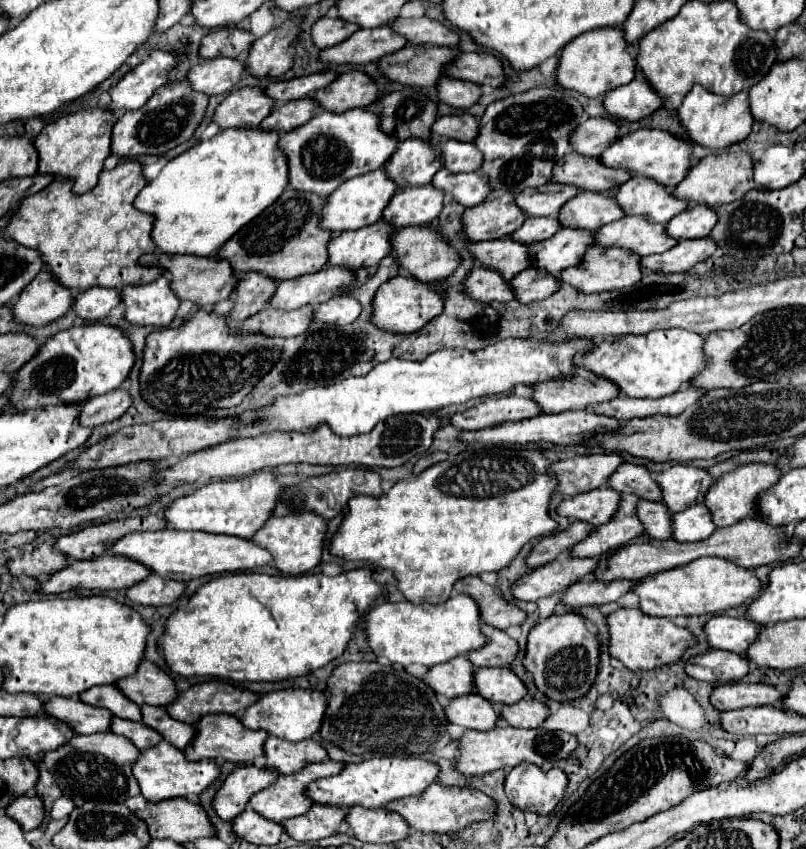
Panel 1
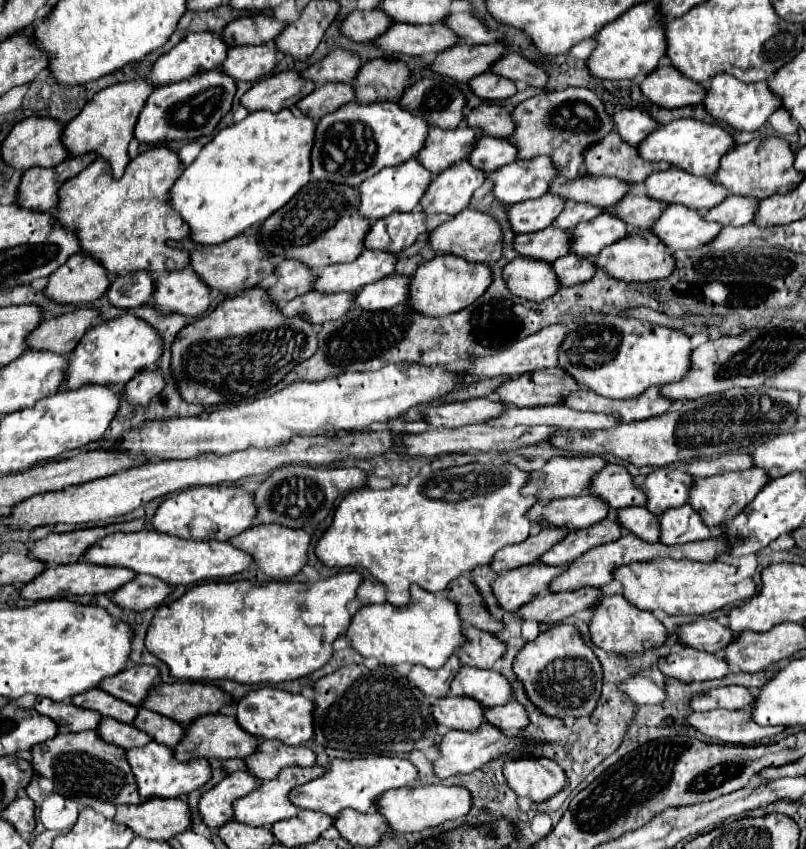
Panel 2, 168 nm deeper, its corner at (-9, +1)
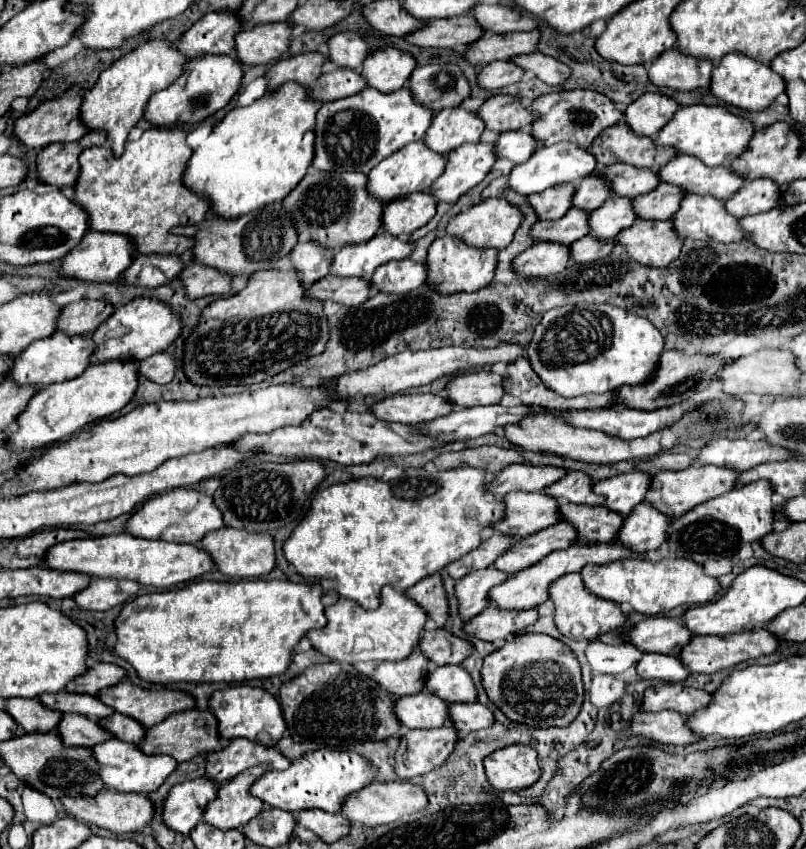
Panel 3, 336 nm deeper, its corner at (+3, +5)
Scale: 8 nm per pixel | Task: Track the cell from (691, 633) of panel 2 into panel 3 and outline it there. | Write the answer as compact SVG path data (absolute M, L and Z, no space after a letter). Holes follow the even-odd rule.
M648 617L620 635L626 643L642 653L662 653L678 657L680 649L690 641L690 631L670 617Z

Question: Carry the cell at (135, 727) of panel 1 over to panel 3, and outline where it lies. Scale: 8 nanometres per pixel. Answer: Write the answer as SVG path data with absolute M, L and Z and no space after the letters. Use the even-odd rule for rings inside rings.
M62 715L56 733L62 737L62 743L66 743L66 747L92 747L96 743L112 739L112 735L98 727L96 721L90 721L82 715Z

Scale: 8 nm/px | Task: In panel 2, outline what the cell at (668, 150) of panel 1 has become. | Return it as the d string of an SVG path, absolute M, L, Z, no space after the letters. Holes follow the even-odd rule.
M676 119L668 125L658 127L652 131L636 149L642 159L646 161L666 161L682 171L688 171L698 177L710 177L718 171L720 157L732 147L732 137L728 131L718 123L704 123L694 119Z

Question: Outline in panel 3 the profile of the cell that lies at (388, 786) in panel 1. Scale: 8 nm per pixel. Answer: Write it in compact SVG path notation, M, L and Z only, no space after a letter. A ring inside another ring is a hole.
M322 747L304 753L300 759L292 761L290 767L284 771L266 771L266 775L258 777L256 783L250 787L250 795L262 799L270 807L278 807L290 813L302 809L322 809L326 813L338 813L342 801L350 793L374 781L376 771L372 771L370 767L372 765L358 753Z

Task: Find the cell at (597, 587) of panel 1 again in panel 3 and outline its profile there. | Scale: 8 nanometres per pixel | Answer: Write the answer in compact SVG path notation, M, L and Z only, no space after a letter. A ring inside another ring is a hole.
M486 607L482 613L478 613L474 619L470 619L464 625L464 631L472 637L478 637L482 641L494 641L504 639L510 633L518 633L532 625L538 619L536 609L530 611L500 611L496 607Z

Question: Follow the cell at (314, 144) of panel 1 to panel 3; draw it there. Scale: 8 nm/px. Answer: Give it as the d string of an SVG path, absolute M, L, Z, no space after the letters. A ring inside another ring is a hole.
M366 87L352 97L328 101L316 117L316 157L312 167L320 171L370 173L386 155L392 155L406 143L420 141L432 123L432 115L434 111L414 101L408 87L394 93Z

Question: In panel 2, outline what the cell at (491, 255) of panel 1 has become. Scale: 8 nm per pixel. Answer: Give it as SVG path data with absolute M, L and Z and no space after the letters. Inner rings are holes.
M546 227L536 233L528 235L516 235L514 237L514 251L522 257L530 257L536 261L552 263L554 259L568 255L568 243L570 243L570 231L562 231L556 227Z

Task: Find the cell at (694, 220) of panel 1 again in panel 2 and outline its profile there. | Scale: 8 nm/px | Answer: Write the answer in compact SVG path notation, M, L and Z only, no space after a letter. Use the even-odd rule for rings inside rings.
M730 195L726 201L718 203L704 213L706 221L718 221L722 225L746 225L752 221L758 209L758 199Z

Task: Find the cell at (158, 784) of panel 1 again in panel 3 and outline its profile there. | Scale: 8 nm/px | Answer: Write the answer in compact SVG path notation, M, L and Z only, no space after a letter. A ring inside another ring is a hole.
M108 739L90 749L98 763L98 775L104 787L116 789L116 791L132 791L132 793L144 793L144 795L150 791L156 791L178 765L174 759L170 759L170 755L144 755L136 745L122 743L118 739Z

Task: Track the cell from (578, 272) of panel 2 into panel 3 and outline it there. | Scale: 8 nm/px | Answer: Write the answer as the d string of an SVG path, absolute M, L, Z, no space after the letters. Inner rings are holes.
M586 235L586 237L582 237L570 245L572 259L578 263L588 263L588 261L594 261L598 257L610 255L614 245L616 245L616 241L600 241L592 235Z

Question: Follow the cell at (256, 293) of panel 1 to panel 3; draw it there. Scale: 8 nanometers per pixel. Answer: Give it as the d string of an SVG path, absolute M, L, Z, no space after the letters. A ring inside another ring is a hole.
M300 241L290 255L294 269L298 271L304 285L312 285L318 279L330 273L330 263L334 259L334 251L326 251L326 247L318 247L314 241Z

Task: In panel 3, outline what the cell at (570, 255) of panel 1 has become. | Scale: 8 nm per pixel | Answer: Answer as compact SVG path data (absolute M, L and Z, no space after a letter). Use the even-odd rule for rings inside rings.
M612 195L602 207L590 213L590 235L598 235L602 241L610 241L636 219L638 215L632 207L632 199Z

